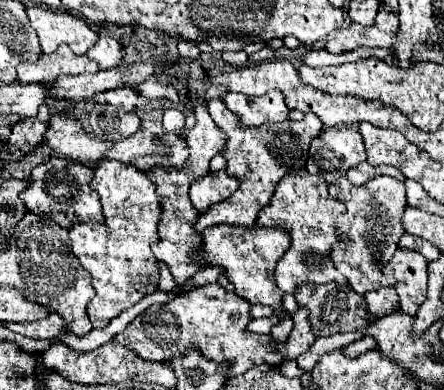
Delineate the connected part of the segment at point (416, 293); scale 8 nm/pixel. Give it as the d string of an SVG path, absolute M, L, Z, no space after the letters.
M396 249L396 255L386 265L386 273L396 279L396 291L400 295L402 311L416 315L428 291L428 261L416 251Z

